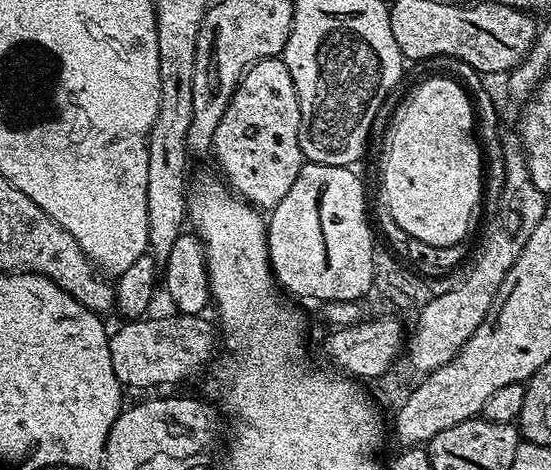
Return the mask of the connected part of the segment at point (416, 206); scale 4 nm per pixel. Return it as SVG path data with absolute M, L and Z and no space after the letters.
M433 74L430 80L422 79L413 86L418 88L410 87L406 91L385 131L385 161L381 164L381 188L385 191L383 207L391 212L410 240L435 247L462 243L469 232L473 211L482 203L483 161L475 135L473 103L460 83L453 78L448 80L447 76Z

